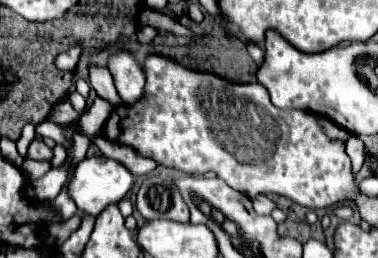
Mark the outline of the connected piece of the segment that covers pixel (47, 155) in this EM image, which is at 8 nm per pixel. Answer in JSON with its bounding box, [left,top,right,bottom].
[28,138,52,160]

